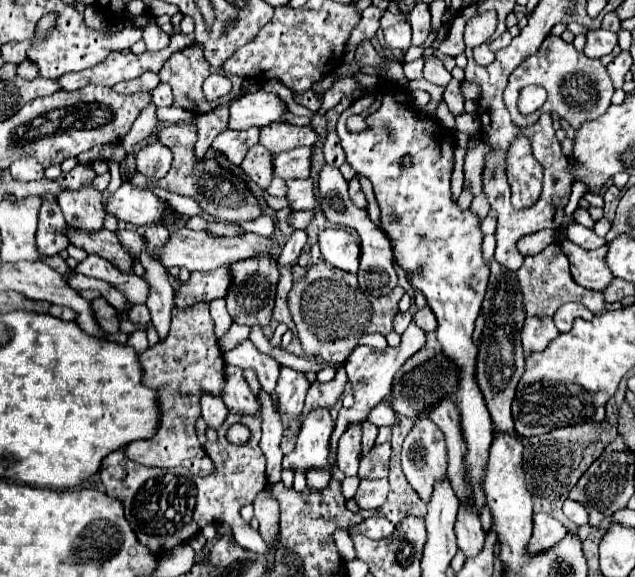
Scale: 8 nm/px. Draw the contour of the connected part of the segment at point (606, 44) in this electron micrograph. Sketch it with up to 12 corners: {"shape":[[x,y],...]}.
{"shape":[[608,30],[586,34],[584,54],[602,58],[618,44],[616,34]]}

